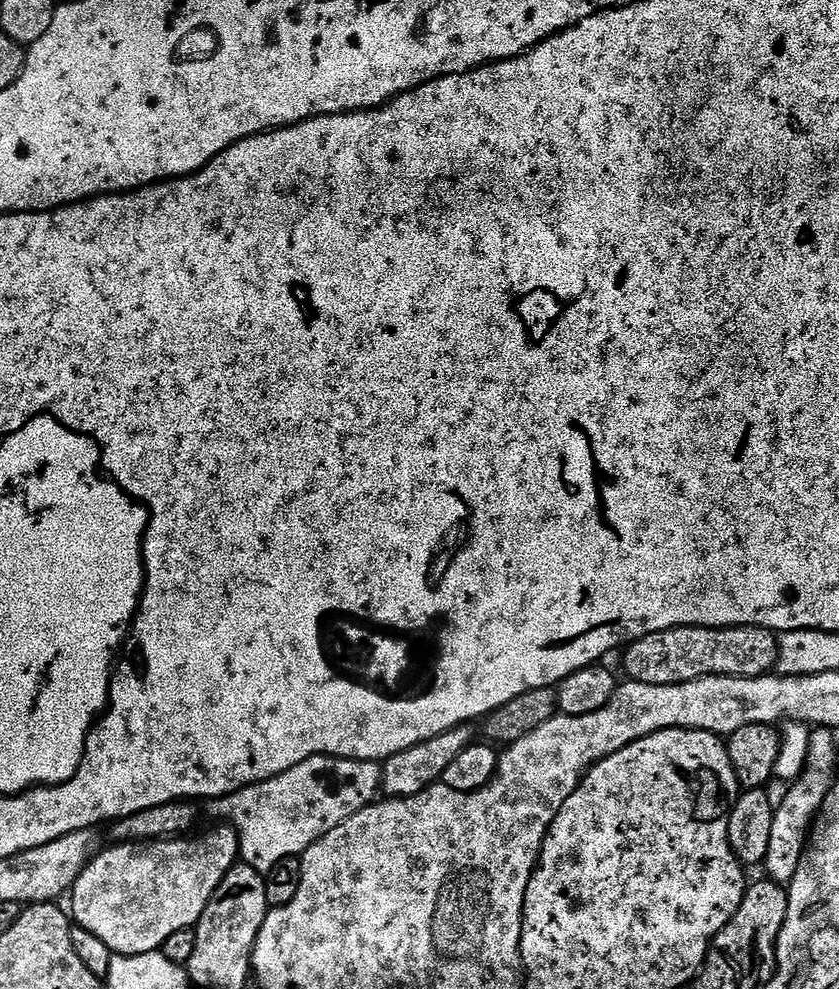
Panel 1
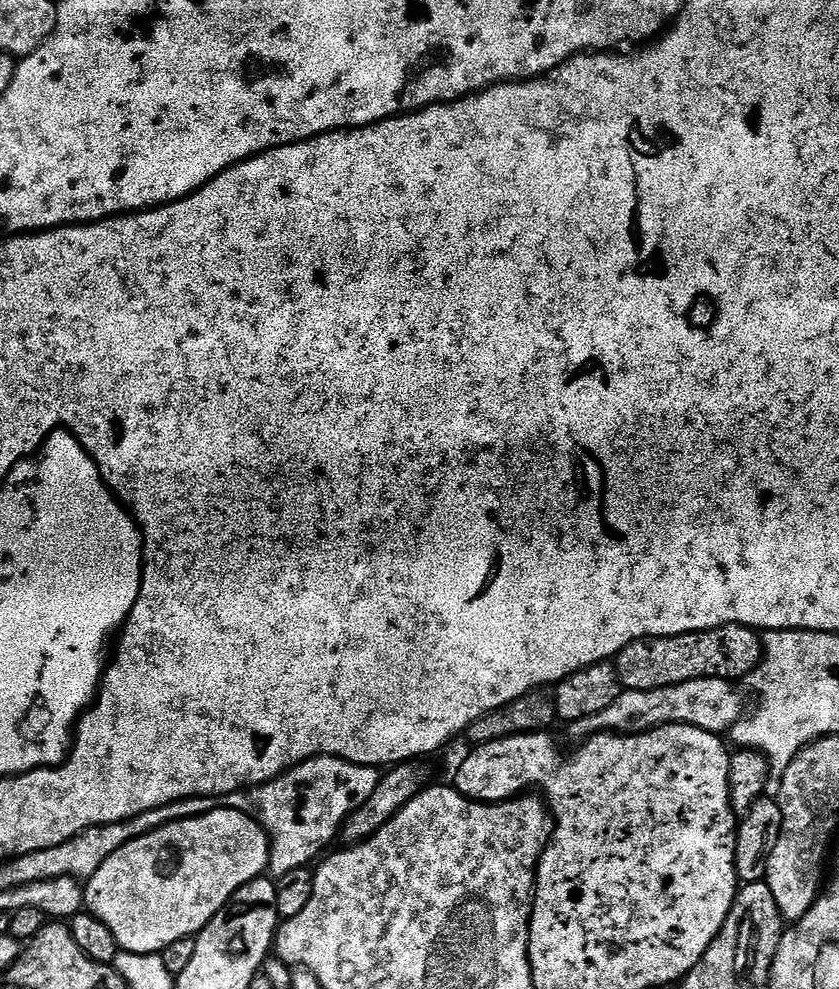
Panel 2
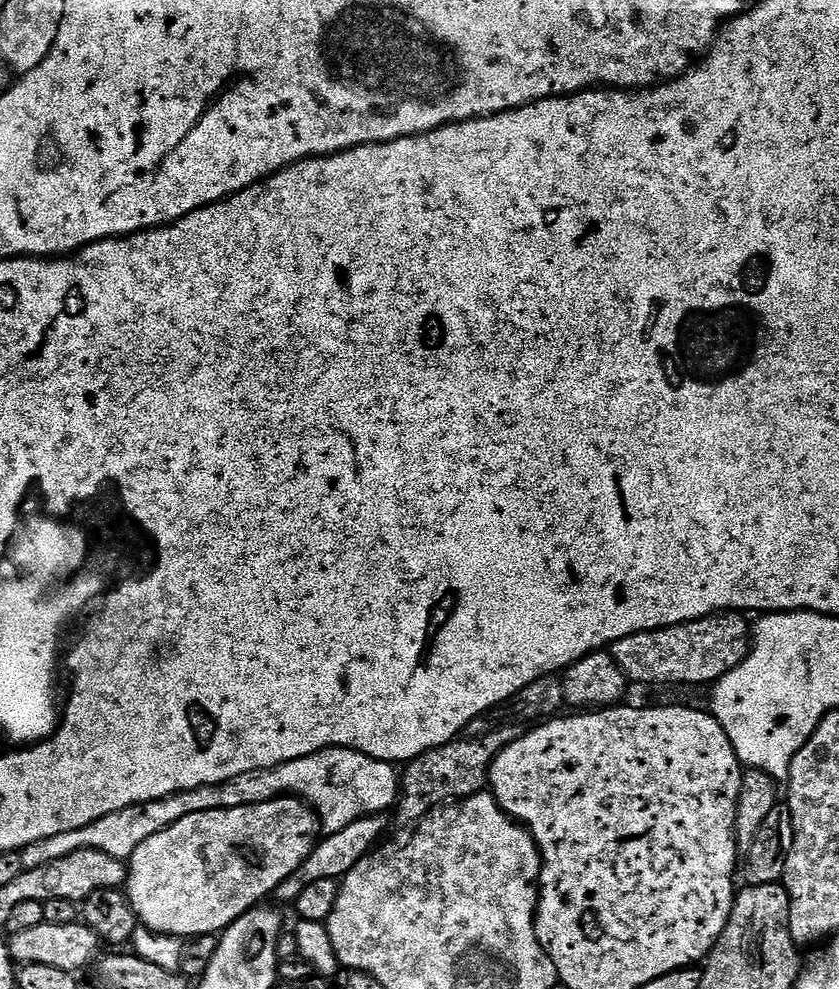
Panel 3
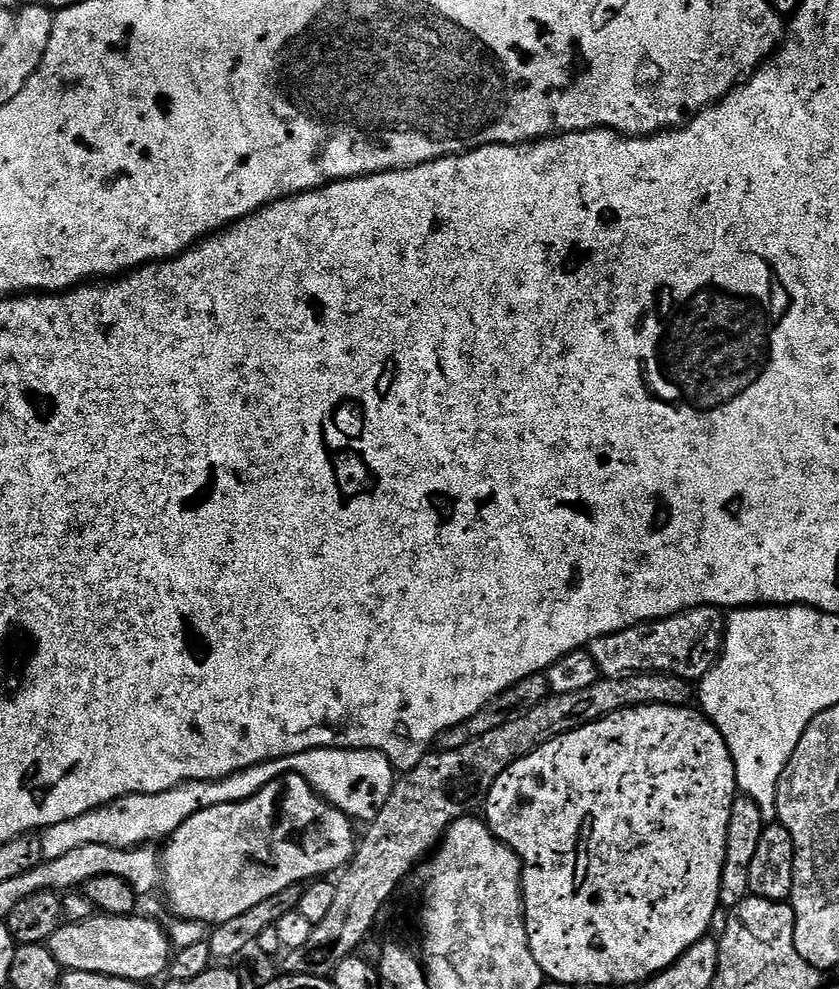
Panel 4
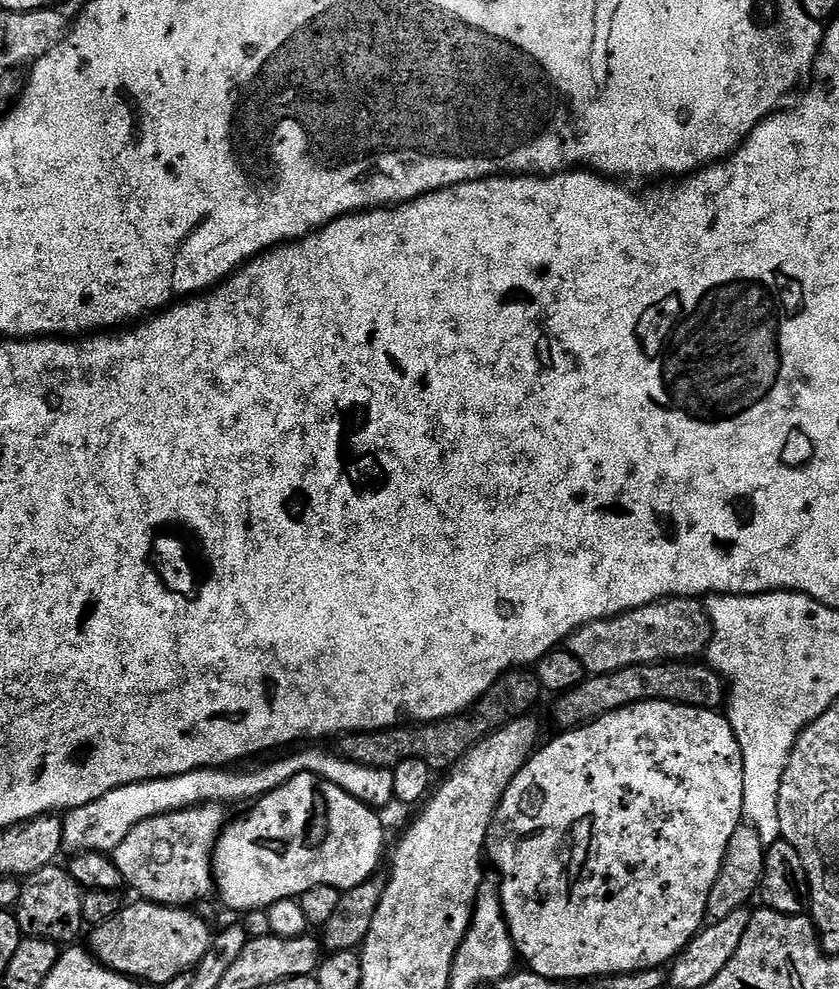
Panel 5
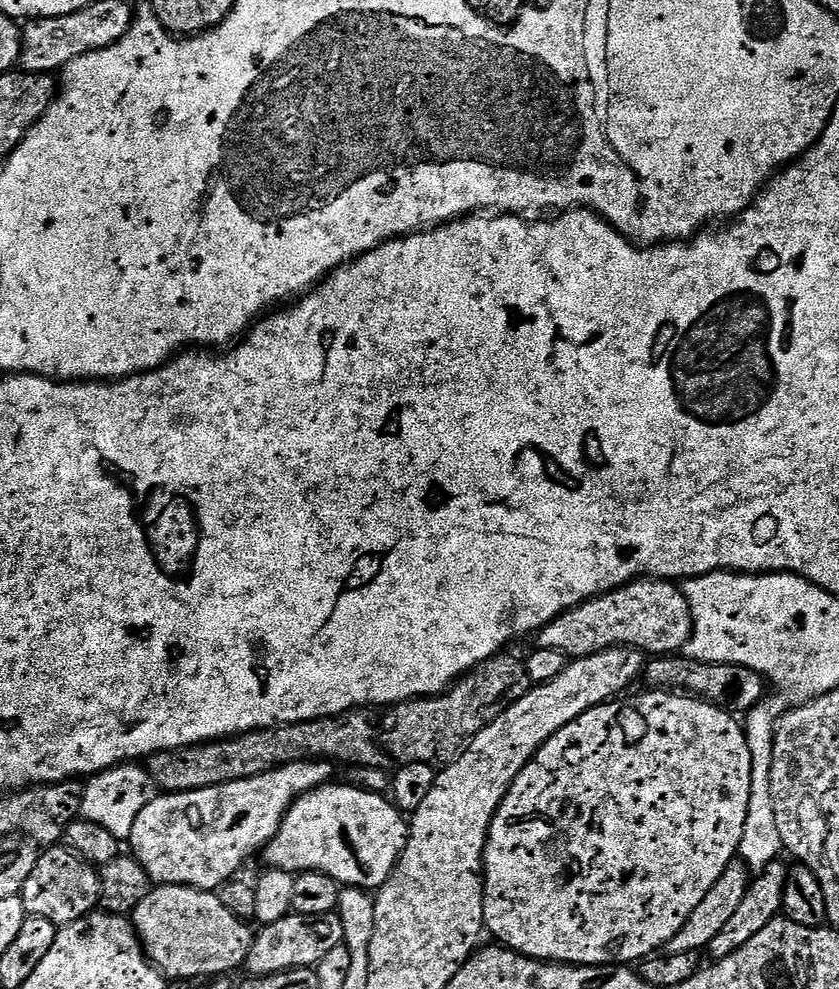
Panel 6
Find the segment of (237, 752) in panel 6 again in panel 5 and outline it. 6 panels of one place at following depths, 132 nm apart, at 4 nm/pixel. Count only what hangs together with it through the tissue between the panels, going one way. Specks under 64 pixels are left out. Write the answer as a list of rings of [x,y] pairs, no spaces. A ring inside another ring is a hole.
[[[509,670],[499,676],[494,686],[490,686],[490,690],[486,690],[471,708],[465,708],[456,716],[415,726],[383,728],[377,732],[350,732],[339,737],[338,752],[355,764],[371,768],[395,769],[396,765],[407,760],[421,760],[430,769],[451,770],[475,744],[482,743],[487,736],[492,736],[518,717],[529,715],[539,696],[542,696],[542,689],[531,671]]]

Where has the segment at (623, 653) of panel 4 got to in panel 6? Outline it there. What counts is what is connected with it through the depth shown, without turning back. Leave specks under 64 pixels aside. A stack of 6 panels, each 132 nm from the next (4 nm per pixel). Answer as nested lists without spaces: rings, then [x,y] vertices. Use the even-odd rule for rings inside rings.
[[[641,578],[564,612],[540,629],[538,639],[539,647],[558,650],[569,658],[593,656],[606,648],[638,648],[645,654],[676,654],[692,639],[692,608],[683,587],[673,581]]]

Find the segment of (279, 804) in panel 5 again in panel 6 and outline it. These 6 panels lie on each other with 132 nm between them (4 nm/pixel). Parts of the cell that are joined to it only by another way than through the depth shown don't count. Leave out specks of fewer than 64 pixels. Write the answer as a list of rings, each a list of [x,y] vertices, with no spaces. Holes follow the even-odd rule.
[[[336,782],[314,788],[292,804],[291,810],[284,816],[279,834],[264,849],[262,859],[268,863],[269,869],[277,872],[321,872],[334,878],[341,886],[379,890],[391,880],[392,872],[404,854],[410,827],[409,821],[400,817],[401,809],[389,797],[388,800],[376,792],[363,792],[360,788],[350,788]]]

